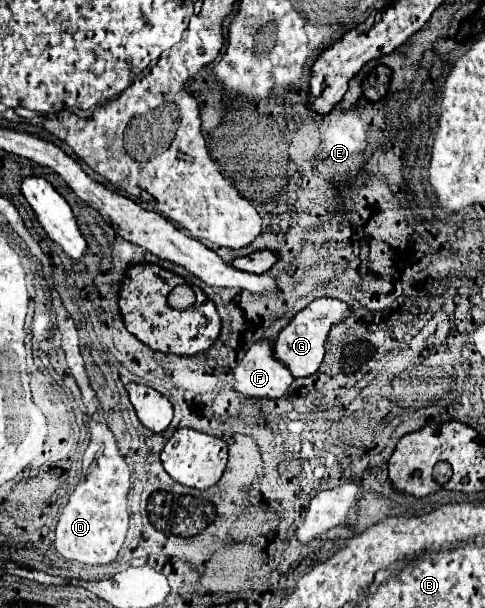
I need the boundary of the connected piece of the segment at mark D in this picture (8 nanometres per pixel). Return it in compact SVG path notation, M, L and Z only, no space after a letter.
M77 345L77 385L81 389L81 399L87 407L87 425L91 433L91 443L83 455L81 479L75 485L69 503L65 505L55 533L55 549L69 561L79 561L85 565L107 565L111 563L129 529L129 513L127 513L127 491L129 491L129 469L125 459L119 455L113 433L109 431L99 401L95 399L93 389L89 387L89 379L83 367L83 357Z

